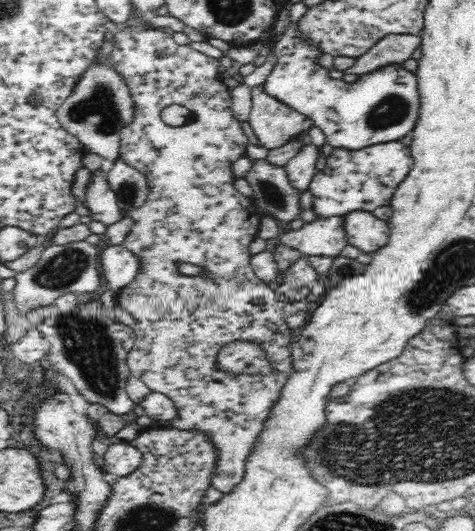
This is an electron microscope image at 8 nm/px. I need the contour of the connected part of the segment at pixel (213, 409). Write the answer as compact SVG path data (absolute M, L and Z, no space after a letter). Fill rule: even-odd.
M124 24L121 29L115 34L115 43L111 55L109 57L112 69L122 75L122 81L124 85L130 91L133 99L134 106L134 118L128 126L124 126L120 130L120 158L124 163L132 166L136 171L140 171L144 177L146 177L146 183L148 183L148 196L146 202L140 208L131 210L127 215L134 219L134 226L132 230L126 234L124 242L122 244L134 255L138 255L140 259L140 270L136 272L136 276L132 282L129 282L116 291L116 309L124 309L132 315L136 320L136 326L132 328L135 335L134 346L130 348L128 356L126 356L127 366L129 367L129 376L136 376L140 378L152 393L165 394L176 407L176 418L170 420L171 426L182 430L190 430L191 432L206 433L211 439L212 445L215 446L216 453L219 454L219 458L216 460L214 474L211 474L211 486L219 490L224 495L235 487L242 479L245 473L245 462L248 455L255 449L258 442L258 436L262 432L262 426L264 426L264 420L269 417L272 407L279 401L280 391L287 382L287 379L292 374L292 333L293 330L286 324L285 307L288 304L288 300L278 292L276 287L270 286L262 279L259 279L251 267L251 258L253 255L248 250L250 242L255 239L261 223L261 211L255 204L253 198L246 197L234 188L235 176L232 173L232 162L238 160L240 156L244 156L244 148L248 146L248 138L244 136L242 128L240 128L240 121L234 116L231 109L231 94L230 89L226 87L223 81L219 78L218 66L220 61L215 58L206 56L206 54L198 52L192 49L190 45L177 44L172 38L173 32L168 29L133 29L133 24ZM168 106L186 107L190 112L190 117L186 124L182 126L168 126L161 117L162 110ZM186 263L196 266L201 266L204 270L202 275L188 275L182 274L179 270L179 264ZM254 300L262 300L264 304L252 304ZM235 341L254 341L259 345L259 348L263 349L264 356L271 363L273 373L268 375L253 375L248 373L247 375L234 375L229 372L221 371L217 367L217 354L225 345L232 344Z

